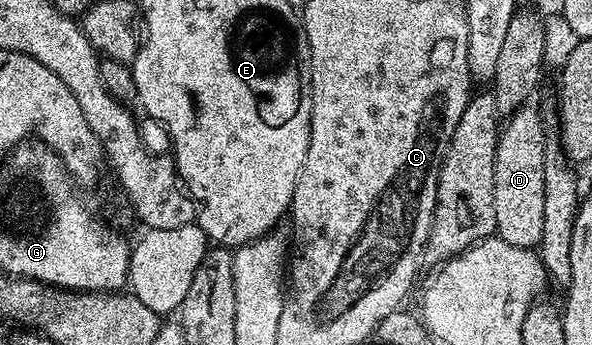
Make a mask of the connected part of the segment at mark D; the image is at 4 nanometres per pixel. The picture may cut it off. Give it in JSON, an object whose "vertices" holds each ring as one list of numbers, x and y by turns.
{"vertices":[[524,105,504,120,495,153,496,234,507,245,536,248,543,237,543,161,545,123,532,105]]}

